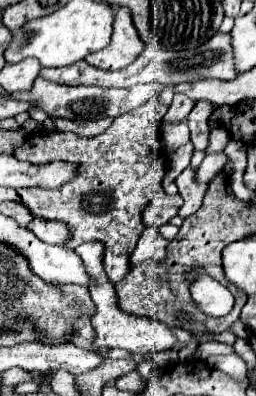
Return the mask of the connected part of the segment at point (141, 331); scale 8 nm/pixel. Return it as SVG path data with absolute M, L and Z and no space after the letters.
M86 242L80 244L76 248L76 254L82 258L84 268L88 272L90 278L90 296L92 302L98 306L96 314L92 316L92 328L94 328L94 338L88 346L88 350L106 350L106 348L122 348L128 352L138 352L138 354L146 354L146 352L164 352L170 350L178 340L174 338L172 330L166 324L158 324L154 320L148 318L138 318L138 316L130 316L120 312L120 308L116 306L116 292L114 292L114 284L108 280L104 268L100 266L102 262L102 254L104 254L104 246L100 246L100 242Z

